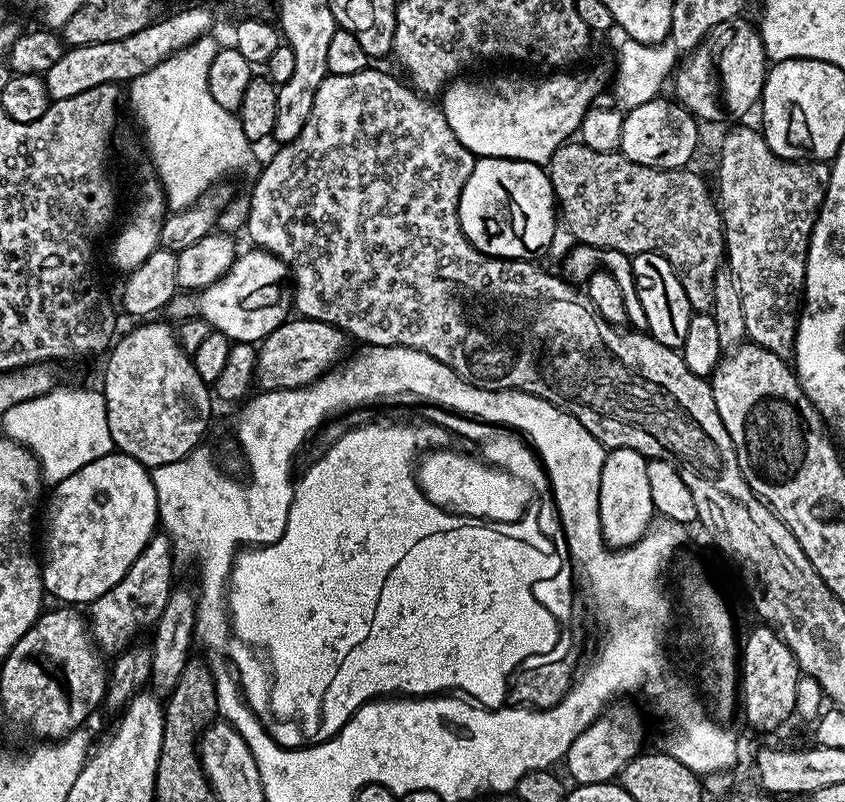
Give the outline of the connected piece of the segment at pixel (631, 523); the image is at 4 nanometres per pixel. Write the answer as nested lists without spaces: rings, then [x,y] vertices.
[[[630,447],[609,449],[604,455],[599,483],[599,525],[603,540],[613,550],[639,543],[653,525],[655,508],[647,480],[647,465],[647,457]]]

